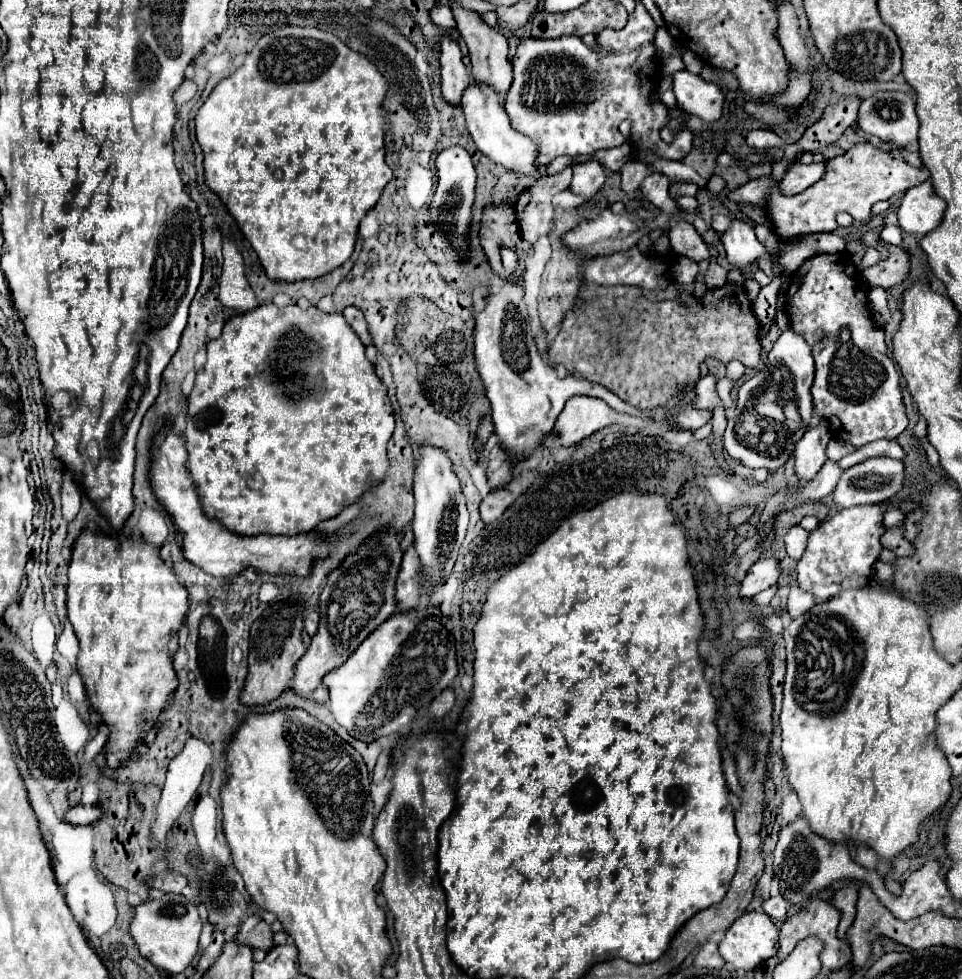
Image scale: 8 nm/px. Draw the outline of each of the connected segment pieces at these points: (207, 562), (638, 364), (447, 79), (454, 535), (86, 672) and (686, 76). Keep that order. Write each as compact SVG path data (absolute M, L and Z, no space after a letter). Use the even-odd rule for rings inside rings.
M165 430L155 436L155 444L157 444L157 450L155 450L153 458L157 460L157 464L153 464L149 470L151 488L153 488L155 498L175 518L175 524L177 524L179 532L183 534L181 548L189 562L201 566L205 572L209 572L217 578L239 574L247 566L253 566L253 568L269 572L269 574L289 572L289 574L297 574L297 576L307 576L311 562L315 558L327 556L331 542L317 540L313 532L303 532L303 534L287 538L287 536L241 536L241 534L227 530L221 522L217 522L215 518L209 518L203 512L199 492L187 470L185 440L181 436L177 436L173 430Z
M725 284L717 288L717 292L709 290L703 300L697 300L693 308L687 308L679 300L651 302L641 294L637 286L597 286L593 290L583 290L579 308L571 310L565 316L547 358L551 366L563 364L569 374L603 384L607 390L639 410L647 412L659 406L667 406L669 402L683 398L691 390L693 382L697 382L699 378L699 364L709 356L721 362L739 360L749 368L755 368L761 360L761 346L757 340L759 322L751 312L751 302L745 298L743 286Z
M445 30L441 36L441 92L447 102L459 104L463 90L471 84L471 74L463 64L463 54L451 30Z
M421 444L417 454L419 458L415 460L415 468L413 468L415 550L421 558L423 582L427 586L435 586L435 584L445 582L449 572L453 570L459 546L469 526L469 512L465 506L465 496L461 492L459 478L453 472L453 464L447 452L431 444Z
M83 530L73 544L73 556L67 572L67 618L79 638L77 668L83 678L85 690L91 696L91 706L101 714L109 726L107 764L117 768L127 760L135 746L143 742L143 726L157 728L159 712L165 708L169 694L177 688L171 658L177 650L177 632L187 614L187 590L179 584L173 568L161 558L159 548L143 538L129 536L115 540L103 532Z
M681 70L673 74L673 92L677 96L677 104L699 116L705 124L721 118L725 96L717 84L705 82L697 74Z

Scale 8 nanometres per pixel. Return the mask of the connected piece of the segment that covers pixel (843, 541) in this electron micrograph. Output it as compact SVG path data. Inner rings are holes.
M913 494L879 504L863 504L839 510L835 516L819 522L819 526L809 534L809 546L797 564L797 582L803 590L815 596L815 602L825 602L827 598L839 594L841 590L861 588L871 582L871 566L875 564L881 544L879 536L885 532L883 514L891 508L901 508L901 504L915 502Z

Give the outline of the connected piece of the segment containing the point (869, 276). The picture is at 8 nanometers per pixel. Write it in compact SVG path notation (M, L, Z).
M879 238L879 243L887 248L889 258L885 258L885 262L881 264L883 268L867 268L863 272L863 276L865 276L865 280L871 286L891 288L897 282L903 282L907 278L907 272L909 272L909 256L901 248L888 244L881 238Z

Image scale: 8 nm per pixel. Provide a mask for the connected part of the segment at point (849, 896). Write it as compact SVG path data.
M849 880L849 884L845 888L841 888L835 896L833 896L833 904L837 906L837 910L841 912L841 922L839 922L839 930L837 936L839 940L847 940L847 930L851 928L853 920L855 920L855 904L857 904L857 886L853 880Z

